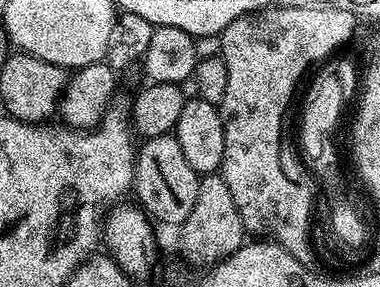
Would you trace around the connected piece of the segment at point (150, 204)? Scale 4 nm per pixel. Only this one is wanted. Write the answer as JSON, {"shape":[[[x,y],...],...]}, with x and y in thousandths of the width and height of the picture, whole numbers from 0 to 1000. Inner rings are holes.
{"shape":[[[450,467],[382,481],[366,498],[358,530],[358,596],[353,599],[355,700],[374,721],[379,742],[397,753],[413,777],[434,774],[453,794],[471,794],[500,753],[511,725],[511,697],[521,697],[521,641],[529,610],[479,544],[479,516],[468,488]]]}

